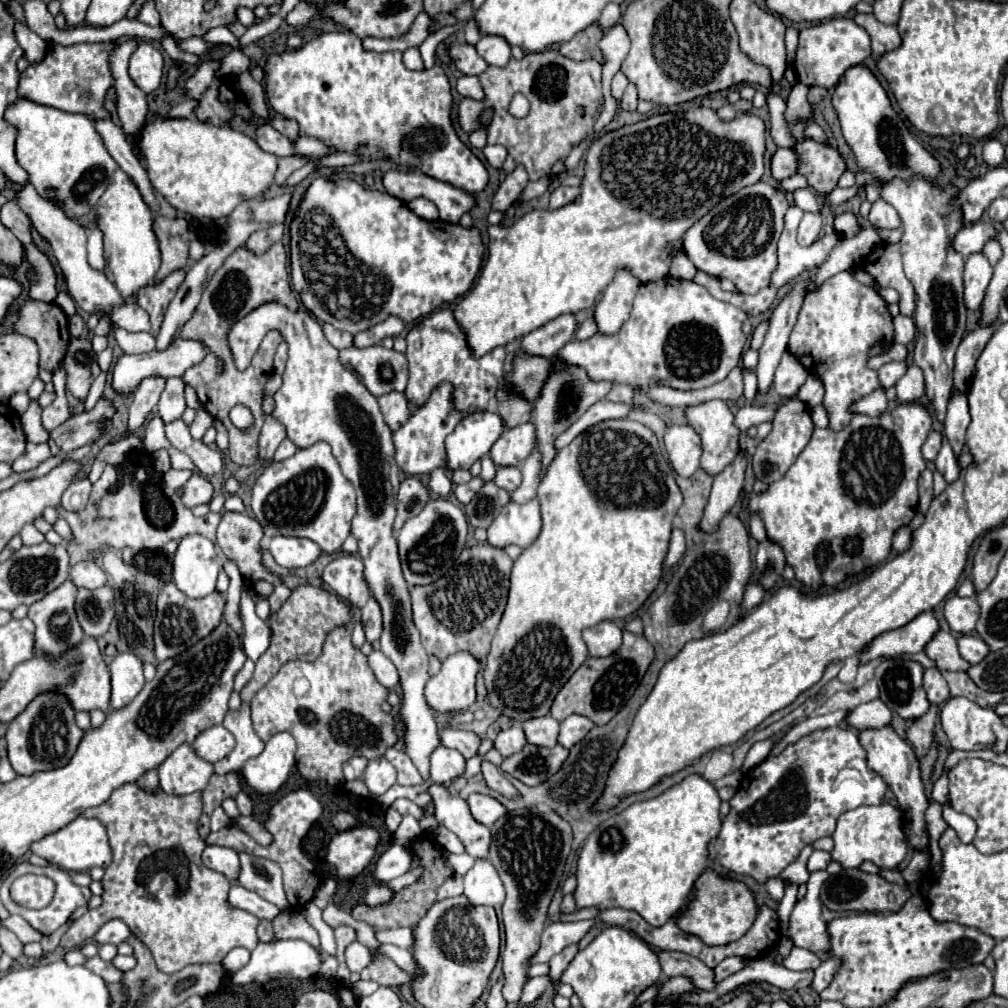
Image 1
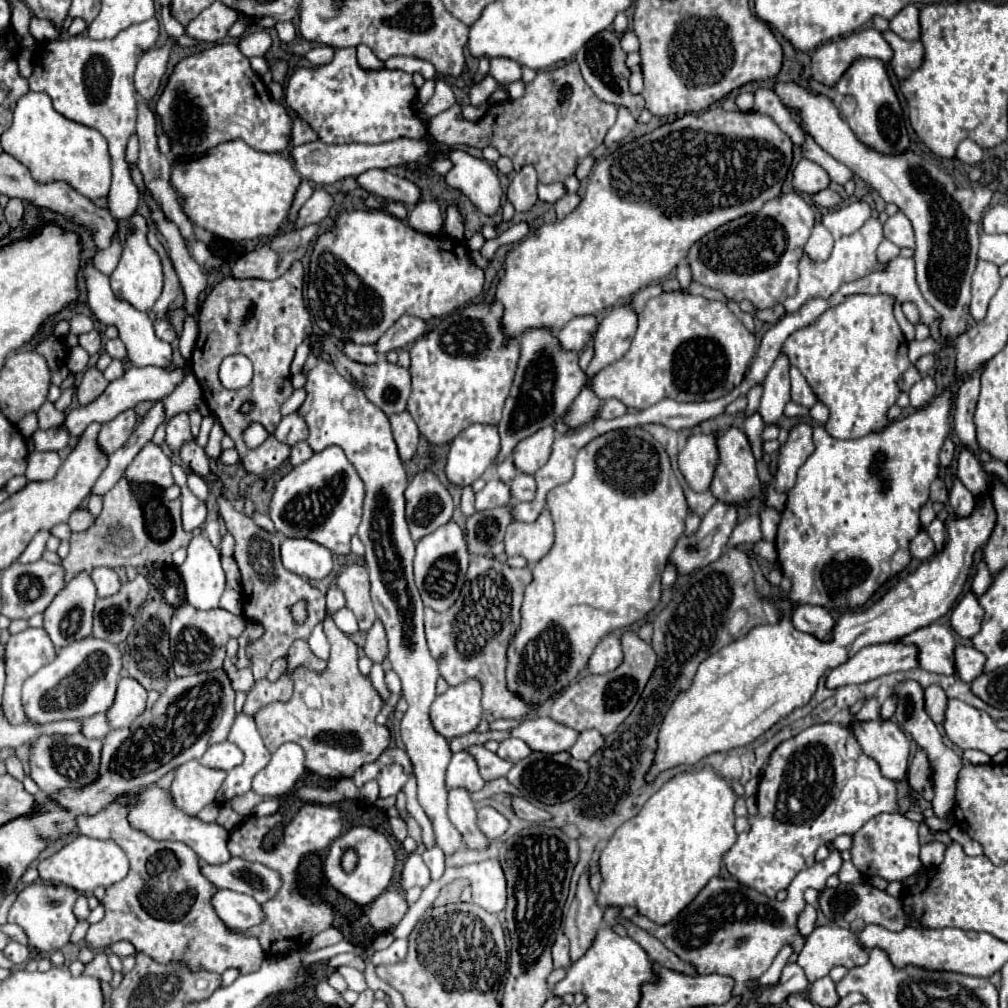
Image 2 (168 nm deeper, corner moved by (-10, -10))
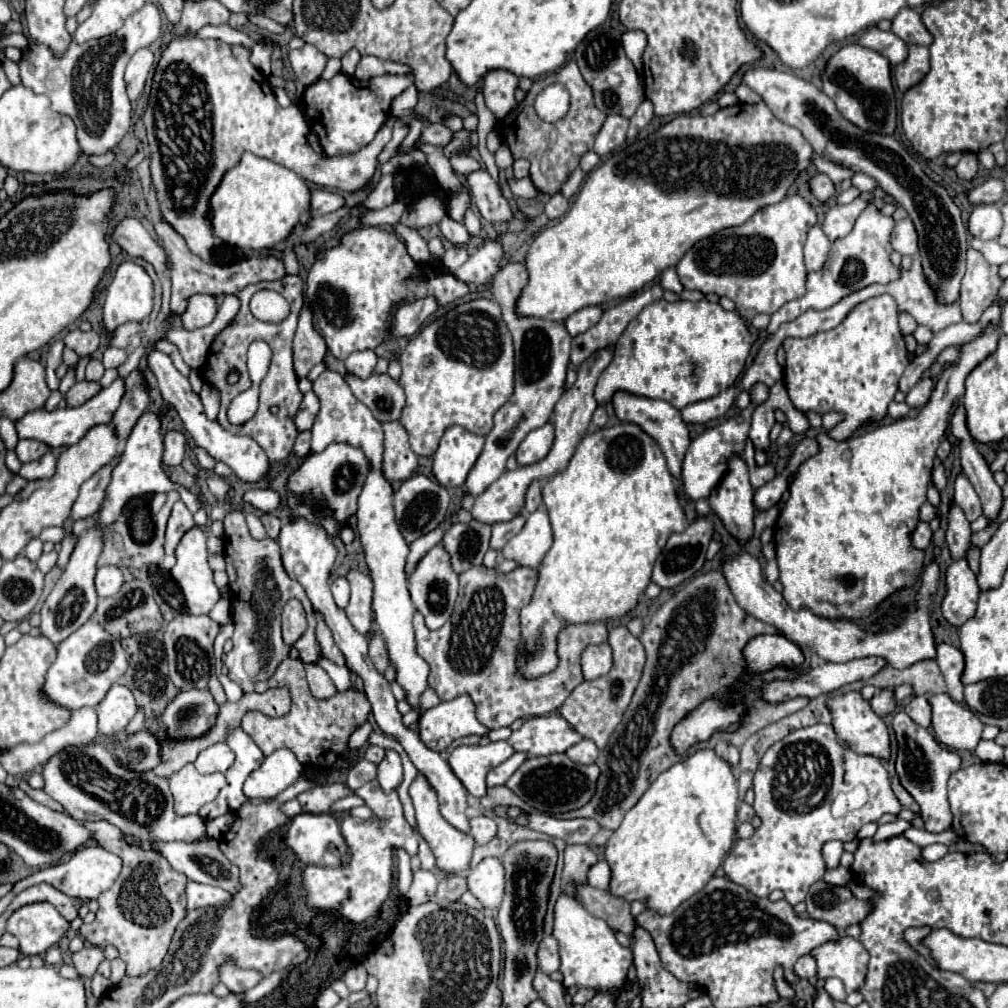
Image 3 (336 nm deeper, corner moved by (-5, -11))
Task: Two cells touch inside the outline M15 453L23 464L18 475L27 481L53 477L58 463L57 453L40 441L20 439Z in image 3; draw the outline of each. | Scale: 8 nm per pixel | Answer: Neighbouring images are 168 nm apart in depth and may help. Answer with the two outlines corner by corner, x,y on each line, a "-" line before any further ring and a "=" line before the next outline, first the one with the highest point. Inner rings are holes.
20,439
16,446
15,453
17,453
22,464
35,461
50,451
50,447
45,443
30,439
=
50,450
39,459
23,464
21,469
19,469
18,475
27,481
49,479
49,477
53,477
57,463
57,453

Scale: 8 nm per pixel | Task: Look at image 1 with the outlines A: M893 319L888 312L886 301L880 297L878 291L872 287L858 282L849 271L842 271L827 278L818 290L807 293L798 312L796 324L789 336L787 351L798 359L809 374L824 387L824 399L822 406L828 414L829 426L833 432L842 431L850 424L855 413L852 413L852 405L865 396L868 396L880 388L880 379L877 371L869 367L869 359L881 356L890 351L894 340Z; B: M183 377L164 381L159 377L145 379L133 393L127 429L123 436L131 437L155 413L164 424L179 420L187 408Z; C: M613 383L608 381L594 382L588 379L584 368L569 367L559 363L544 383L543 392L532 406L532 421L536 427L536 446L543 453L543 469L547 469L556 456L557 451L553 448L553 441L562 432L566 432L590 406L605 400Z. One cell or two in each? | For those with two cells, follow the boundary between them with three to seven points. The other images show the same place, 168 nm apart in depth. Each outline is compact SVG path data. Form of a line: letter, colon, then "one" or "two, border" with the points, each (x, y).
A: one
B: two, border (165, 381), (156, 404), (156, 412)
C: one

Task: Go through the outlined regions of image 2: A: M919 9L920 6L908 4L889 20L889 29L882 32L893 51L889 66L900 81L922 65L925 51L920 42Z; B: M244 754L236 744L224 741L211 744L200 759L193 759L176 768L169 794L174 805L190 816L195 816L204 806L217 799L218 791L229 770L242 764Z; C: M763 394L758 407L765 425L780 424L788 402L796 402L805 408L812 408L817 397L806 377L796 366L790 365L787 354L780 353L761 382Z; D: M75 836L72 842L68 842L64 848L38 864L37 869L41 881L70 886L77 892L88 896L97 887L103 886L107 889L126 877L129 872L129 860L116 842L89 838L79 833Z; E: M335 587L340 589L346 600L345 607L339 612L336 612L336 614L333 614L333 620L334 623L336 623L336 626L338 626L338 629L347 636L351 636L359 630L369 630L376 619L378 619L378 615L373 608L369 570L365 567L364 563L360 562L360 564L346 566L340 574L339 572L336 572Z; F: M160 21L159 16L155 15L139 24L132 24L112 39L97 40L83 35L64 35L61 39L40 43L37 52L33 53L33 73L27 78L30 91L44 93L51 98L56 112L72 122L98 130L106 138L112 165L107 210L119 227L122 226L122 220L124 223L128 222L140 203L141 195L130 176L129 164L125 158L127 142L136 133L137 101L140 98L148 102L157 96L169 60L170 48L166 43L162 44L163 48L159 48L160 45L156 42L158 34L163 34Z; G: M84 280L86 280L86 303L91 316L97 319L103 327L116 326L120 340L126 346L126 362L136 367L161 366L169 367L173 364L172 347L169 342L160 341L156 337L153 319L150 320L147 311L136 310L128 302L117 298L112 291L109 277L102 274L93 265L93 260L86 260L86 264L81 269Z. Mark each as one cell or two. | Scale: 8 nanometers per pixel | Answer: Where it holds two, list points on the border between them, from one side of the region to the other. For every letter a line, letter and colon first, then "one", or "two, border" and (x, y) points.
A: two, border (889, 29), (904, 39), (919, 39)
B: two, border (199, 759), (202, 764), (208, 767), (224, 769), (227, 772)
C: two, border (791, 366), (788, 371), (791, 400)
D: one
E: two, border (344, 607), (347, 607), (352, 612), (359, 629)
F: two, border (156, 45), (151, 46), (137, 60), (132, 78), (138, 98)
G: one

